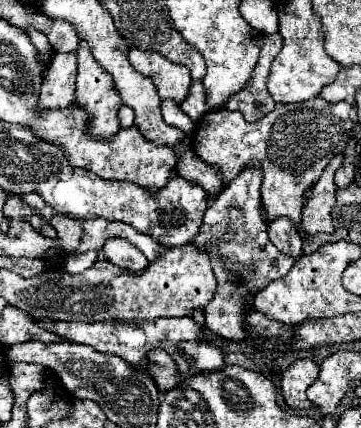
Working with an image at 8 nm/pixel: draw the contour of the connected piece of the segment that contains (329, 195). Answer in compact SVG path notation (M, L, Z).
M337 154L331 158L331 162L327 164L325 172L321 174L321 178L317 180L317 184L313 186L311 198L303 208L303 220L301 220L301 228L307 234L317 234L317 232L333 232L333 222L331 222L331 208L335 204L335 182L333 176L337 172L337 168L341 166L343 156Z

